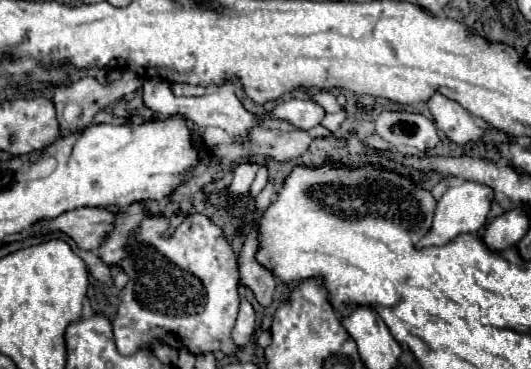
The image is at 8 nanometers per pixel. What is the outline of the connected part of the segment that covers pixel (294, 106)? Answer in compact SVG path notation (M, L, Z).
M291 98L291 100L285 100L279 106L275 106L271 116L285 120L285 122L291 122L293 126L297 126L301 130L311 130L311 128L321 124L325 110L323 110L323 106L319 106L313 100Z

